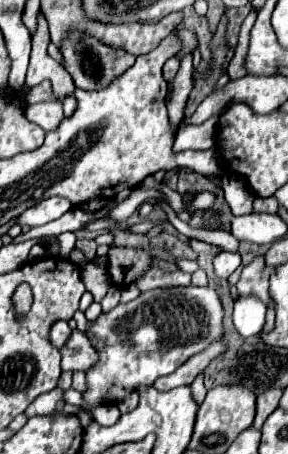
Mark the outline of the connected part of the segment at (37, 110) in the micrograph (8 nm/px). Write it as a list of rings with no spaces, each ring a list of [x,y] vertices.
[[[51,100],[28,105],[25,115],[30,121],[41,126],[46,132],[57,128],[64,118],[62,103]]]

